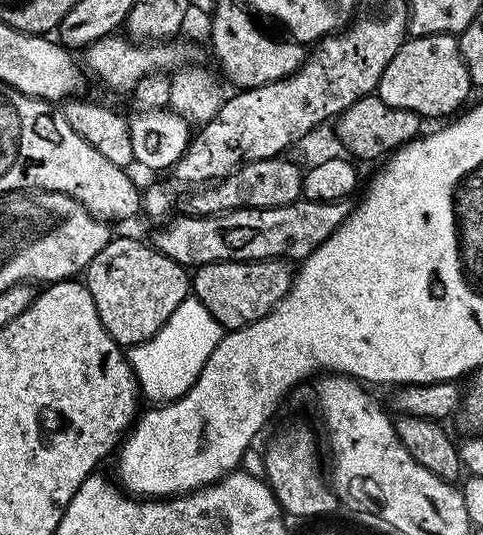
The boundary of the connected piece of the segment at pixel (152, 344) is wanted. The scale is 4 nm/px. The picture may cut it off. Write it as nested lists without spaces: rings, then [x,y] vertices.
[[[186,298],[180,308],[168,316],[166,323],[154,333],[153,338],[141,342],[139,346],[129,347],[130,367],[138,378],[141,393],[145,397],[147,394],[154,404],[183,398],[200,376],[208,356],[212,356],[212,348],[220,344],[223,333],[222,325],[214,319],[212,312],[208,312],[208,308],[204,308],[204,304],[200,304],[198,298]]]

